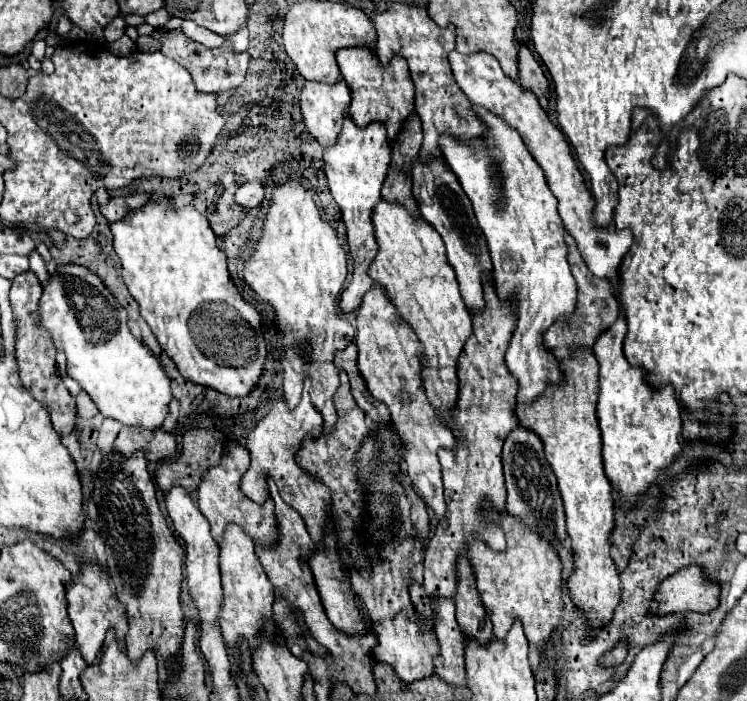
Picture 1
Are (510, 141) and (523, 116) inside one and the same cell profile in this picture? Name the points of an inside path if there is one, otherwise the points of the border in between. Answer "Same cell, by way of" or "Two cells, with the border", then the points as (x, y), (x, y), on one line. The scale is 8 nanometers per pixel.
Two cells, with the border (483, 108), (494, 116), (499, 116), (510, 128), (513, 128), (520, 134), (520, 138), (524, 141), (528, 152), (530, 152), (540, 168)

